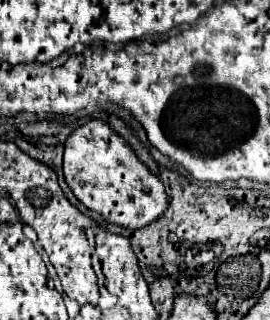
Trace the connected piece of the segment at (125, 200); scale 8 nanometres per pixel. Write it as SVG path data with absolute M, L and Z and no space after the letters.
M90 120L66 138L64 178L84 206L100 212L108 222L130 230L150 224L168 208L162 182L140 162L130 144L102 120Z

